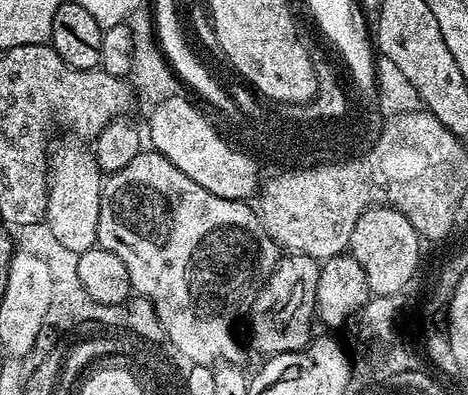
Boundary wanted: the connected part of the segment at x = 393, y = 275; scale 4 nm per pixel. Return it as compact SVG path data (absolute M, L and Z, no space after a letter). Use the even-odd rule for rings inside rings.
M384 206L368 208L352 221L348 251L362 264L374 297L404 293L421 260L422 237L401 212Z

